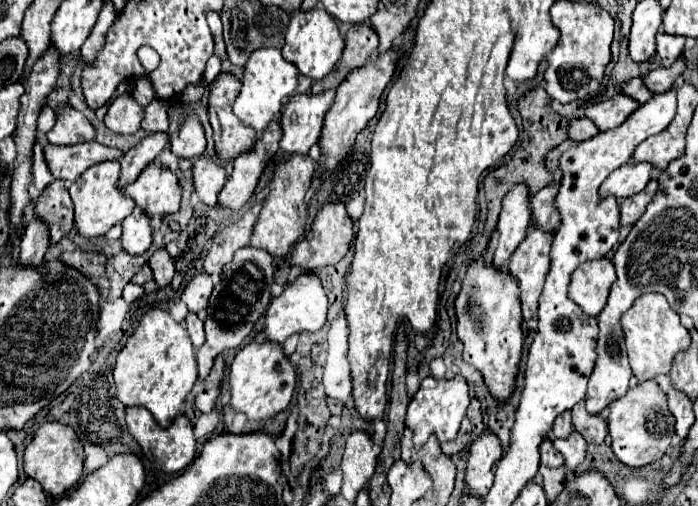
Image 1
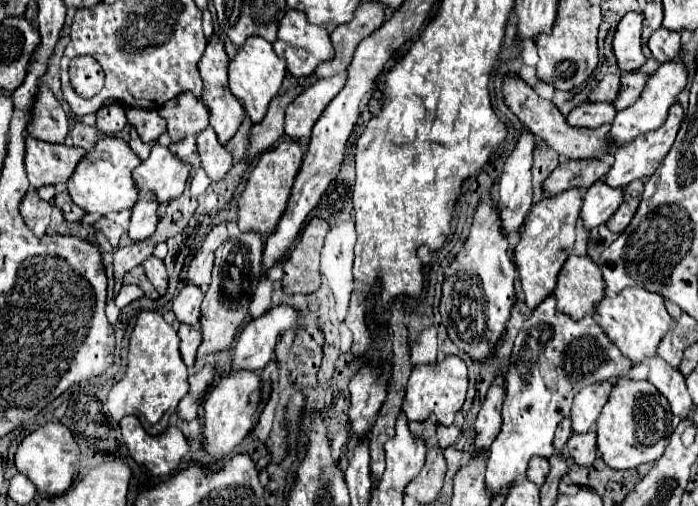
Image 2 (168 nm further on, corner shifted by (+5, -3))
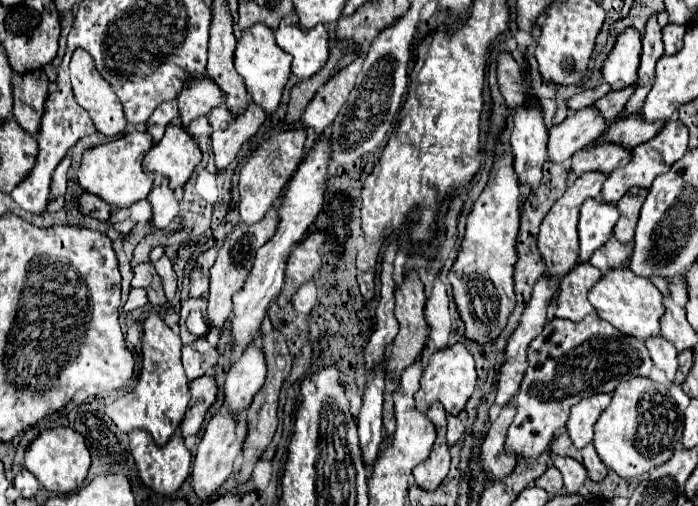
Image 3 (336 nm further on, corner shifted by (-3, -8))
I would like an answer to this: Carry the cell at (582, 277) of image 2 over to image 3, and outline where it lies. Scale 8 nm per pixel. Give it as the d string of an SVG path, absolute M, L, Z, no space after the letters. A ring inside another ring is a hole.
M589 262L577 264L577 268L573 268L559 284L559 306L555 316L579 322L587 314L593 314L595 308L587 300L587 294L601 280L601 276L603 274Z

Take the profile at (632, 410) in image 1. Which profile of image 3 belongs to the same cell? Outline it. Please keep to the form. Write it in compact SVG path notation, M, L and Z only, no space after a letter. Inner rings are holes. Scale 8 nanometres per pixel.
M633 378L619 384L609 408L595 424L593 444L603 464L623 478L641 476L663 464L681 442L681 412L665 384L649 378Z

